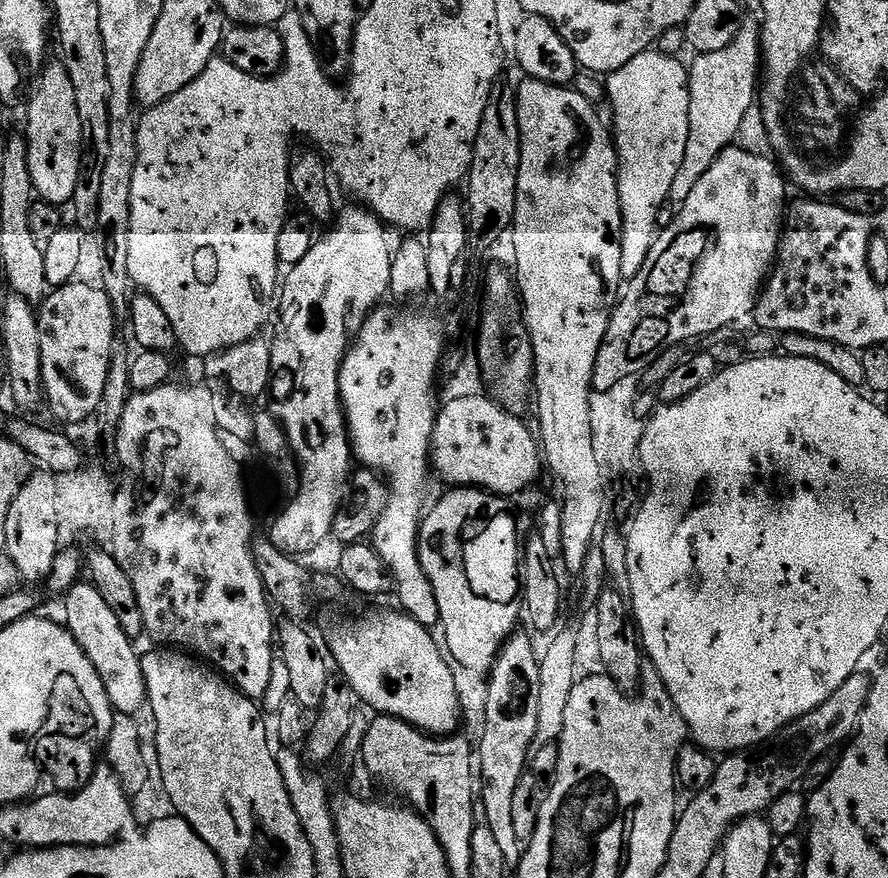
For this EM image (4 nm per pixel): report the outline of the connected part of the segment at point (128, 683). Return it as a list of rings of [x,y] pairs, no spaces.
[[[80,580],[69,588],[64,599],[69,631],[82,645],[91,661],[97,664],[108,692],[115,693],[118,684],[128,703],[132,704],[136,699],[143,701],[147,695],[147,684],[141,655],[139,651],[136,652],[117,612],[112,608],[113,603],[103,589],[91,581]]]

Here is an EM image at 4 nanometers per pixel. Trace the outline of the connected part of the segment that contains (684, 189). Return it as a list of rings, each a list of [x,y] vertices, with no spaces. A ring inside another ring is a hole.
[[[739,43],[731,44],[728,48],[705,52],[697,55],[697,60],[690,64],[690,94],[692,95],[692,109],[690,110],[690,138],[686,142],[686,158],[678,170],[678,178],[674,178],[671,199],[682,202],[698,186],[698,178],[710,170],[710,166],[722,154],[724,148],[733,143],[732,140],[740,132],[748,111],[754,108],[758,100],[758,69],[762,64],[762,52],[759,47],[740,48]]]

